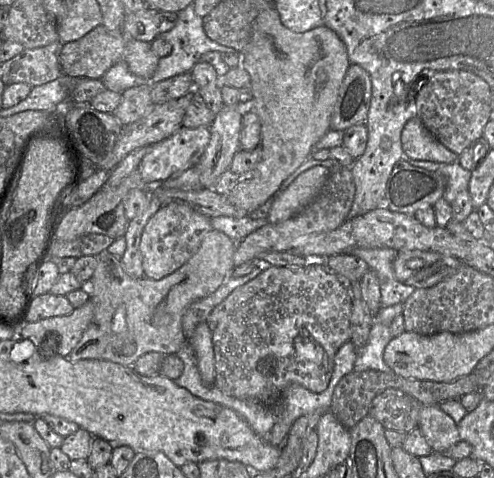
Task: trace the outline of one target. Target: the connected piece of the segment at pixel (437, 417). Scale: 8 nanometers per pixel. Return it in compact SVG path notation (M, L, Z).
M437 404L422 406L418 427L436 453L444 453L461 440L456 422Z

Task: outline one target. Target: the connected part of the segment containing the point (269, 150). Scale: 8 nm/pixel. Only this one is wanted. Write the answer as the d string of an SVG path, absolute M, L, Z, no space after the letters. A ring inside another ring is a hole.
M274 7L257 15L249 44L238 53L241 66L250 75L250 106L260 120L261 155L256 167L239 177L227 199L251 213L280 191L282 182L311 156L316 142L330 130L331 116L350 61L344 42L333 30L319 26L295 33L282 24Z

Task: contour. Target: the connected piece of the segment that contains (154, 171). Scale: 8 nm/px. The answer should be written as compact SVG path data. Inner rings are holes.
M181 127L150 147L138 171L145 183L165 182L196 166L210 141L209 127Z

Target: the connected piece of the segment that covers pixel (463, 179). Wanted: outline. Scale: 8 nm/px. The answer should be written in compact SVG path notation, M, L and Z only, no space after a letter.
M407 157L407 161L416 167L429 171L436 171L444 175L447 179L447 186L444 198L451 204L457 194L463 190L468 190L471 171L463 168L458 161L452 163L438 163L433 161L415 160Z

